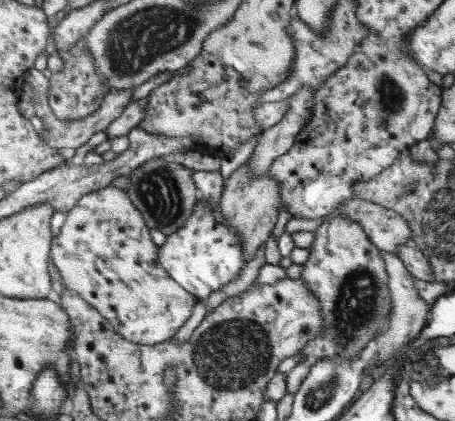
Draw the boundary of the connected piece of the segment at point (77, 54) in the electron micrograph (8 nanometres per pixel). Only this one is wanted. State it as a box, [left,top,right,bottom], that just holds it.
[49,37,109,120]

